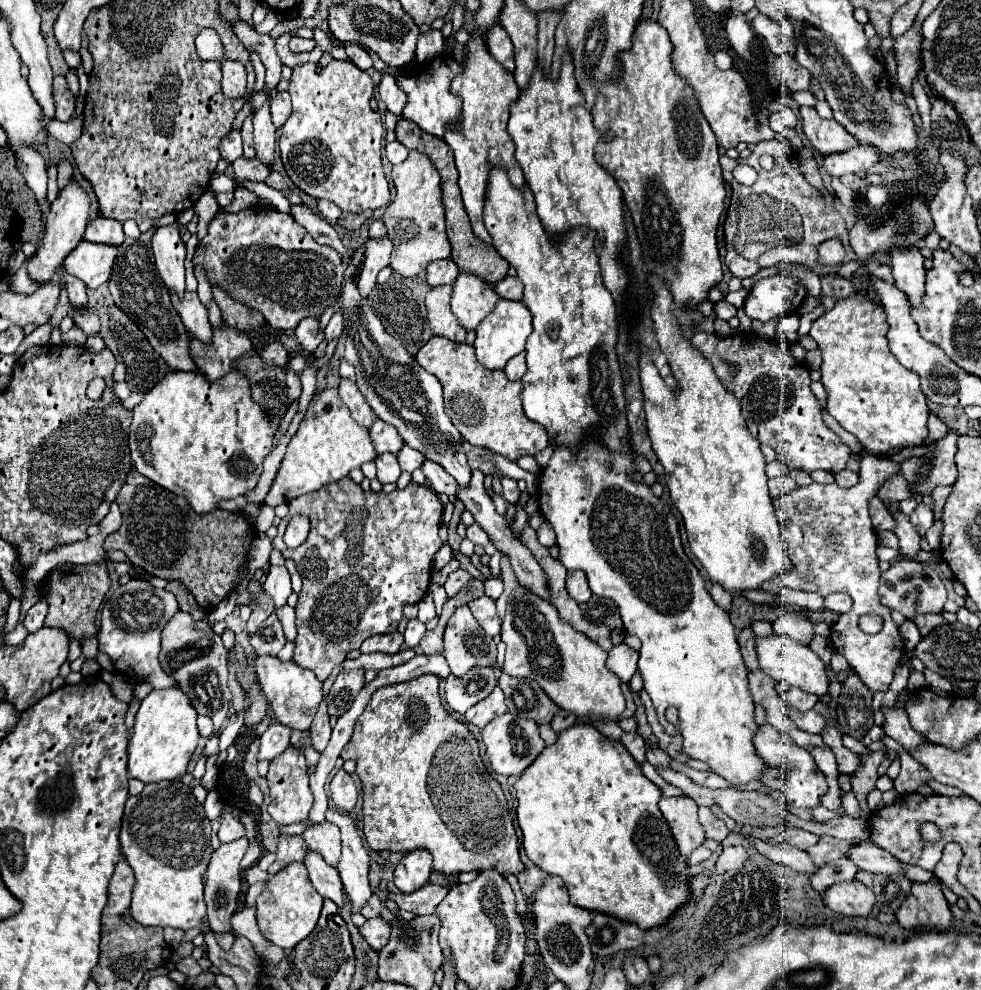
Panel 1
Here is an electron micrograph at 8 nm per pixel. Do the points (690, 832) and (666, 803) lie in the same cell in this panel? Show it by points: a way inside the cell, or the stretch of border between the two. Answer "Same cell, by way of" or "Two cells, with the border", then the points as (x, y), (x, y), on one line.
Same cell, by way of (680, 816)

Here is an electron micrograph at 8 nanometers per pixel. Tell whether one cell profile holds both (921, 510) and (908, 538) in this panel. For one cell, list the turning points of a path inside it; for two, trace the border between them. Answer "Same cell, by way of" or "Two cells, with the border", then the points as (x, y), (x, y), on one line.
Two cells, with the border (910, 516), (911, 524), (915, 527), (915, 530), (922, 537)

